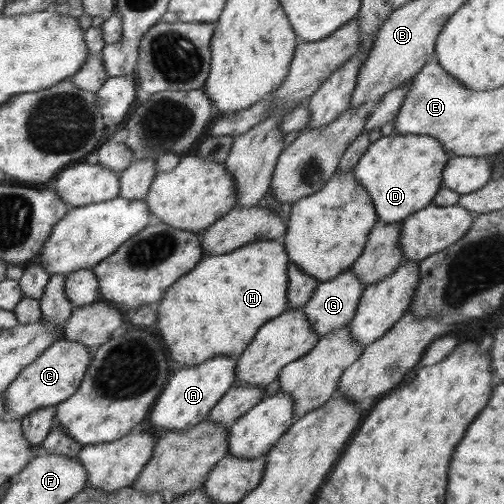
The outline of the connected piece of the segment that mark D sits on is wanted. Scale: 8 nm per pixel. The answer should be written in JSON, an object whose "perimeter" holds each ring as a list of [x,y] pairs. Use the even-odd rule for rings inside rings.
{"perimeter":[[[394,132],[372,142],[352,172],[368,191],[377,218],[390,224],[401,222],[413,212],[434,202],[442,187],[442,172],[451,156],[442,143],[433,137]]]}

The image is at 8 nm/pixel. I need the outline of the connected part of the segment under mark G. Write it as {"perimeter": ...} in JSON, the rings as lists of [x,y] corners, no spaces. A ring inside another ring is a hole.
{"perimeter":[[[352,268],[344,270],[342,275],[338,275],[332,280],[321,282],[316,287],[311,299],[300,308],[310,321],[311,327],[315,330],[315,334],[323,337],[341,326],[347,326],[354,318],[364,287],[365,285],[354,275]]]}

